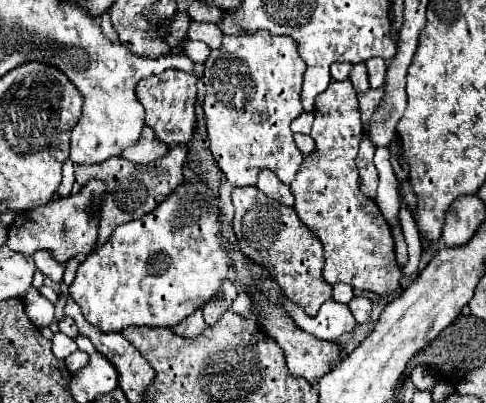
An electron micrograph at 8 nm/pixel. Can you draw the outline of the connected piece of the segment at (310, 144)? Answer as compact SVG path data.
M295 133L295 145L297 145L297 149L299 149L303 155L309 155L309 153L315 151L315 141L311 139L311 135Z

